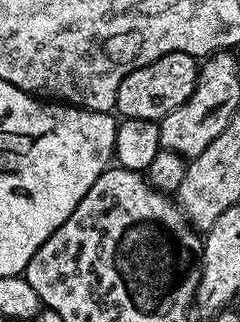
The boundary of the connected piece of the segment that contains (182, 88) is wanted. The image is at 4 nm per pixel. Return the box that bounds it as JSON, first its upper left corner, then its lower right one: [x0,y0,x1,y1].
[115,53,198,121]

